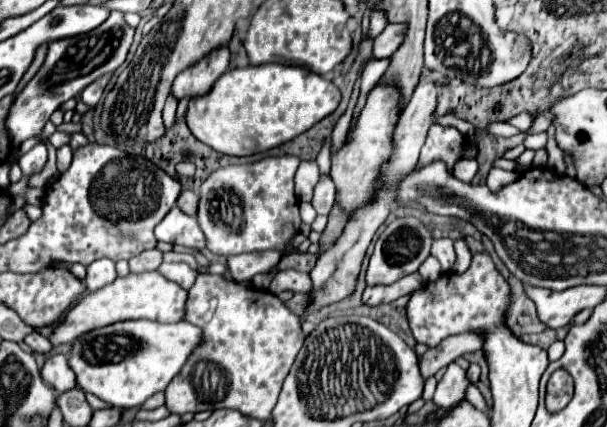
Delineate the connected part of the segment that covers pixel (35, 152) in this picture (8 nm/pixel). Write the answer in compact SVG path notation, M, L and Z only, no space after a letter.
M39 143L31 151L27 151L17 163L25 175L33 175L43 169L45 161L47 161L47 147L45 147L45 143Z

